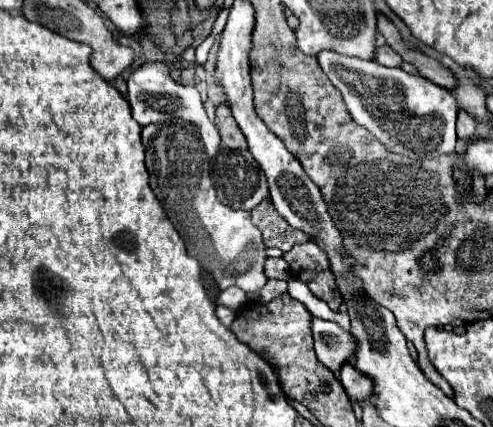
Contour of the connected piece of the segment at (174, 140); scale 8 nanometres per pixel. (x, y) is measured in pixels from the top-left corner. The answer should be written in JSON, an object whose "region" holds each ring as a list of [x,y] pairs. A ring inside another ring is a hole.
{"region":[[[180,121],[148,125],[142,127],[142,143],[146,147],[150,185],[186,243],[188,253],[200,261],[202,269],[216,279],[220,289],[236,285],[248,295],[260,291],[266,283],[264,261],[268,257],[262,233],[252,225],[248,211],[234,211],[218,201],[216,189],[204,169],[208,155],[196,127]]]}

